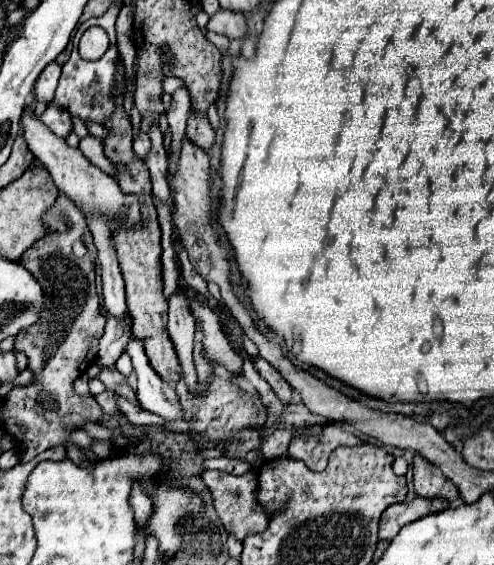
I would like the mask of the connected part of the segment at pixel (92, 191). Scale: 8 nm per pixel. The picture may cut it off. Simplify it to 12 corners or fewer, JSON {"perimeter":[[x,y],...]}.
{"perimeter":[[24,108],[28,150],[86,214],[140,224],[136,196]]}

